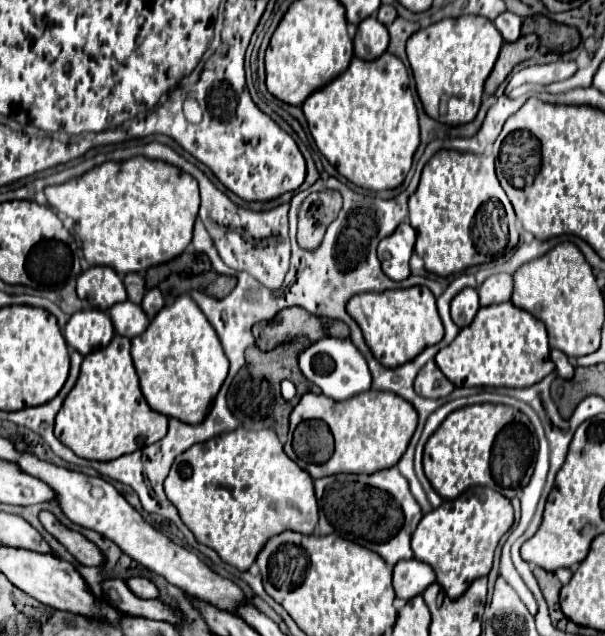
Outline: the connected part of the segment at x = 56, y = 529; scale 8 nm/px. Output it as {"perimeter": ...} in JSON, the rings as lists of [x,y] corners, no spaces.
{"perimeter":[[[42,511],[40,513],[40,521],[42,521],[44,529],[50,535],[54,535],[82,565],[102,567],[102,553],[98,553],[98,547],[92,541],[82,537],[78,531],[72,531],[66,525],[62,525],[56,519],[56,515],[50,513],[50,511]]]}

